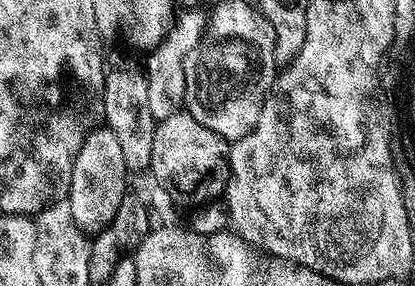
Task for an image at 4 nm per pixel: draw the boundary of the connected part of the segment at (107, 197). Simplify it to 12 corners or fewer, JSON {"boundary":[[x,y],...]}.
{"boundary":[[109,128],[82,137],[65,201],[97,235],[115,218],[129,173]]}

